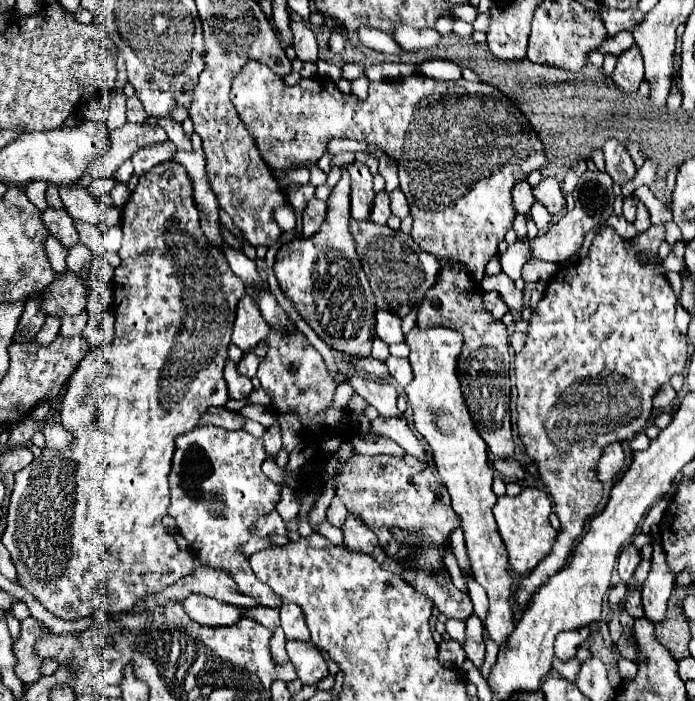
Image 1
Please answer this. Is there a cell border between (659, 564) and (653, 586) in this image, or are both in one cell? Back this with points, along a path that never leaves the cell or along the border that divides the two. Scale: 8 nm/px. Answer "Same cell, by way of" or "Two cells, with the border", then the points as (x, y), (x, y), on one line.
Same cell, by way of (659, 575)

